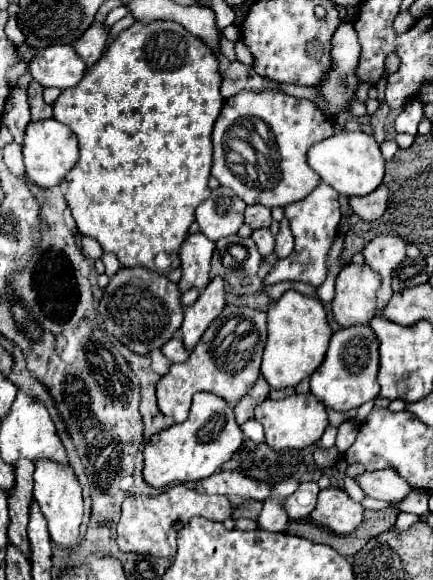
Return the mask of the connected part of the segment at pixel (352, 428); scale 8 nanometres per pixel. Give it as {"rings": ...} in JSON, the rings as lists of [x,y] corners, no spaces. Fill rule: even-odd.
{"rings":[[[346,421],[344,425],[338,427],[338,437],[336,437],[336,447],[340,453],[344,453],[350,443],[356,439],[356,433],[358,433],[358,425],[356,421]]]}

